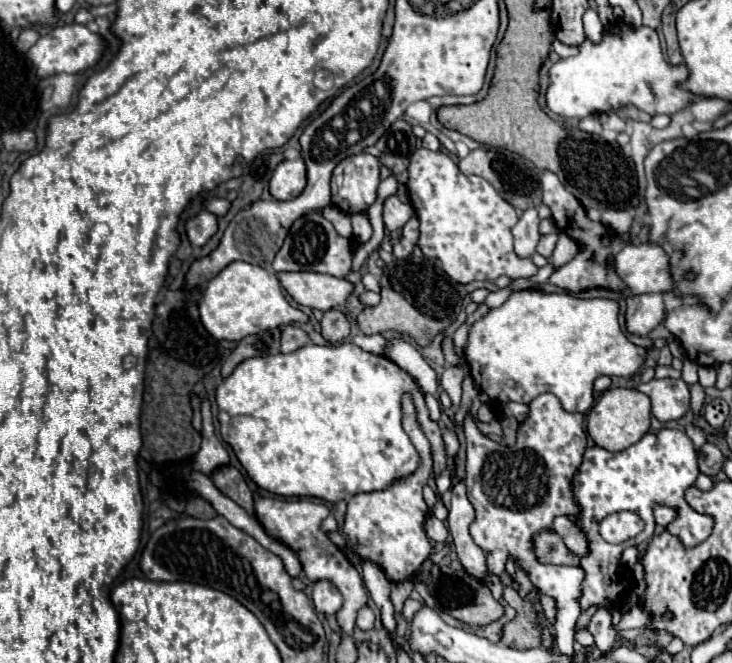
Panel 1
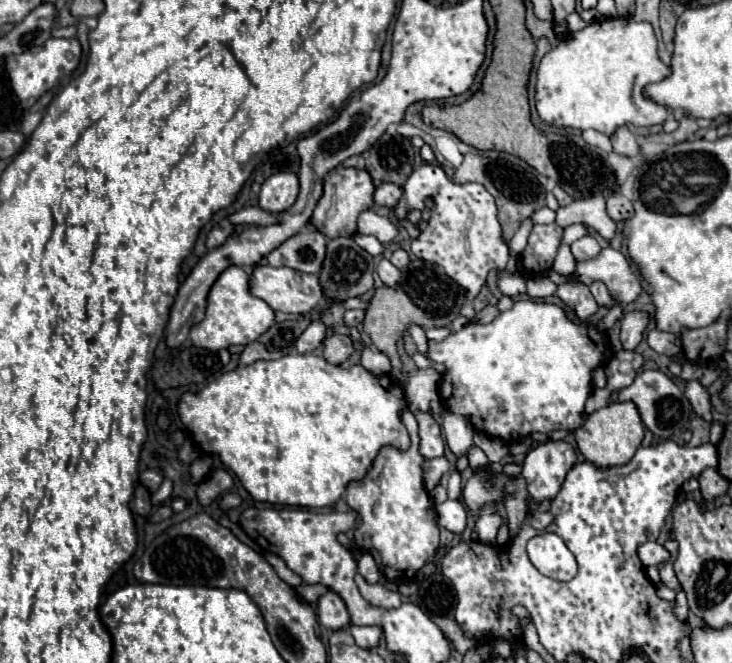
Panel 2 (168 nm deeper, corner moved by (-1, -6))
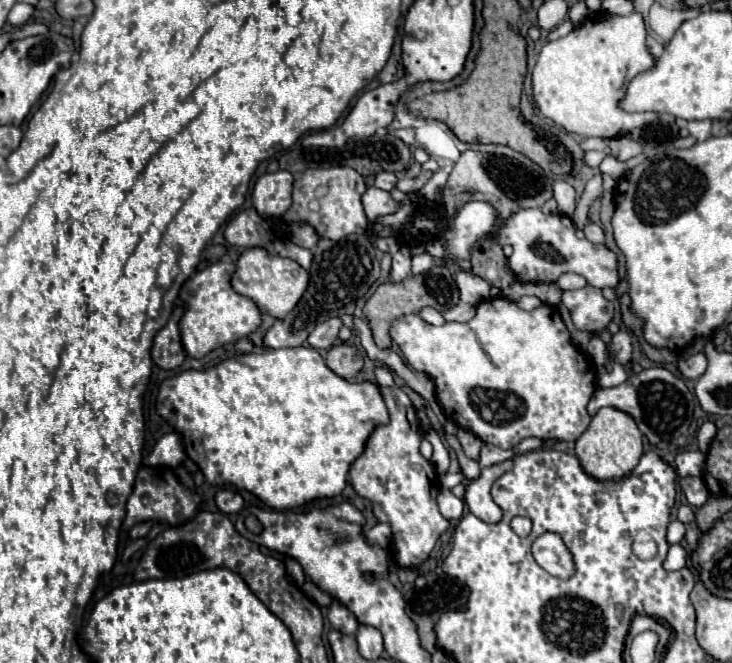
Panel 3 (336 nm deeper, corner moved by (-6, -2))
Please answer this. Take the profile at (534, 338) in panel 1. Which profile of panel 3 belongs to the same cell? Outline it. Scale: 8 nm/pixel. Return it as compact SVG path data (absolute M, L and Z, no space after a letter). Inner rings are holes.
M488 298L476 306L470 322L446 322L442 326L424 322L420 314L408 314L392 322L390 338L400 346L408 366L434 380L436 400L444 416L486 444L510 450L530 436L576 442L590 424L586 404L596 388L594 364L572 344L560 314L548 304L526 312L508 298Z

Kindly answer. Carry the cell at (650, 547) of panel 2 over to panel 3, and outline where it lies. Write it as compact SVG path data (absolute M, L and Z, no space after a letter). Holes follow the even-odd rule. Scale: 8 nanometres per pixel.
M672 520L668 524L668 542L670 544L676 544L684 538L684 524L680 520Z

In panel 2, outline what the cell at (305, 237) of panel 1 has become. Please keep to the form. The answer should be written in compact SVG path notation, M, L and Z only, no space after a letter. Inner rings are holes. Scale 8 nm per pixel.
M309 224L299 234L291 236L279 248L275 248L267 256L267 262L275 268L287 266L297 272L319 274L319 268L323 268L325 252L327 252L327 236L319 236L319 232L315 232L315 228L311 228Z

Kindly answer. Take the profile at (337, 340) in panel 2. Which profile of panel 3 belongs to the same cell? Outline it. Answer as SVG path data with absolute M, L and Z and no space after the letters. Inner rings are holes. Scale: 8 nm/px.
M336 344L328 350L326 356L326 366L338 374L340 378L346 380L354 380L358 376L358 372L364 366L364 356L358 352L356 346L350 344Z

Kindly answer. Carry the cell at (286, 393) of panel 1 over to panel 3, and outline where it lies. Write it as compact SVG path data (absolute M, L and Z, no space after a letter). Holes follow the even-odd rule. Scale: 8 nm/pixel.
M298 346L298 348L278 348L278 350L264 350L258 354L238 354L232 358L226 358L218 362L216 366L208 370L184 370L172 378L166 378L160 384L158 398L156 398L156 412L182 436L184 452L186 456L204 472L206 480L212 486L224 486L232 484L238 490L248 490L254 496L258 496L266 506L276 508L276 510L286 510L286 508L296 508L300 504L306 504L316 498L332 498L338 496L344 486L346 486L346 476L352 466L352 462L362 454L364 444L370 436L370 432L378 424L388 422L388 410L382 400L382 394L376 384L372 382L348 382L340 376L336 376L326 364L324 358L310 346Z

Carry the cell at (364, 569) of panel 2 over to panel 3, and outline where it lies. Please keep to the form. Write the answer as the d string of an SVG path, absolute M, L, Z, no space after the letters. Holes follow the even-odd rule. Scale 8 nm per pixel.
M378 522L374 528L370 528L366 532L366 538L368 538L370 544L378 544L378 546L386 548L390 544L390 524Z

